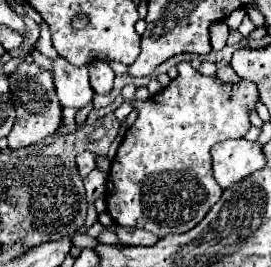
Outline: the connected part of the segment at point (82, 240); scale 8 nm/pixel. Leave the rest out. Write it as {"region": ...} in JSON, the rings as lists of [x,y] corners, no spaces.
{"region":[[[74,232],[68,235],[70,240],[72,240],[72,245],[74,247],[80,248],[90,248],[93,249],[99,243],[98,239],[92,238],[86,234],[80,234],[79,232]]]}

